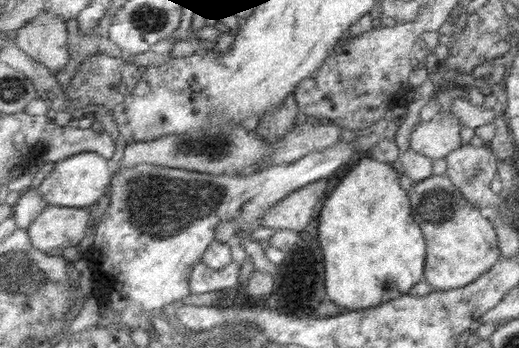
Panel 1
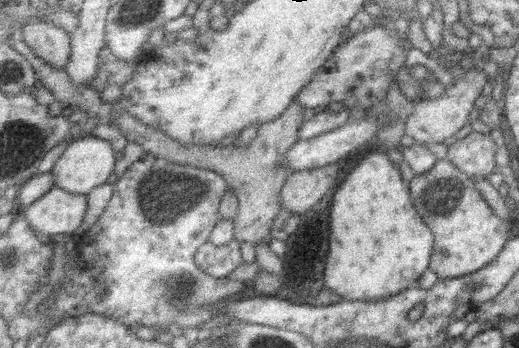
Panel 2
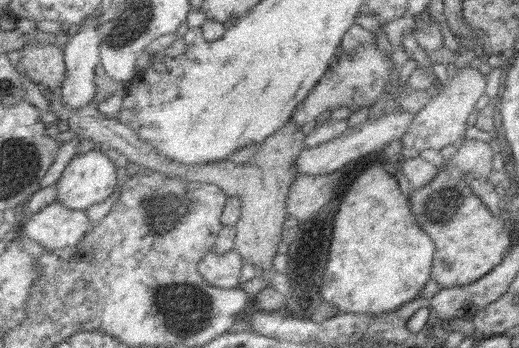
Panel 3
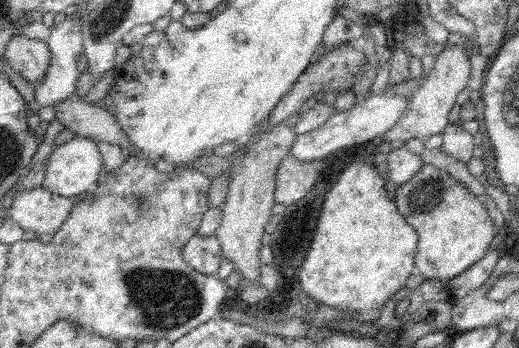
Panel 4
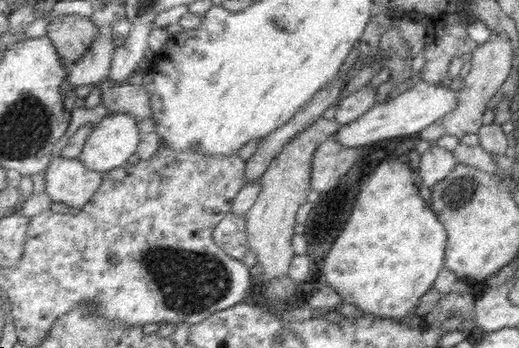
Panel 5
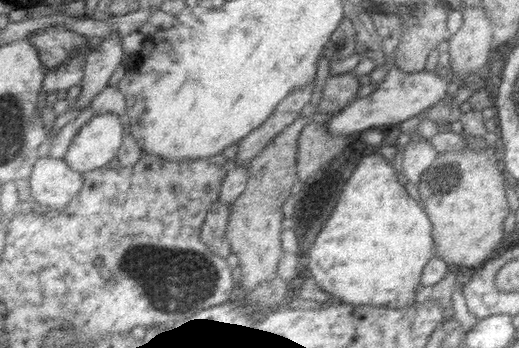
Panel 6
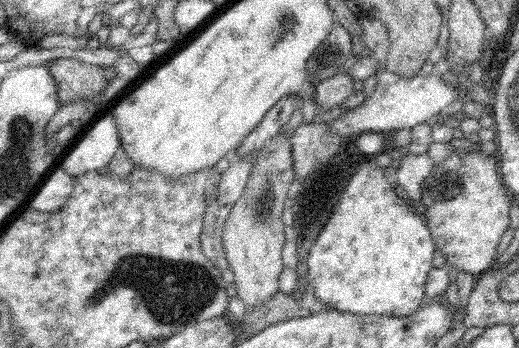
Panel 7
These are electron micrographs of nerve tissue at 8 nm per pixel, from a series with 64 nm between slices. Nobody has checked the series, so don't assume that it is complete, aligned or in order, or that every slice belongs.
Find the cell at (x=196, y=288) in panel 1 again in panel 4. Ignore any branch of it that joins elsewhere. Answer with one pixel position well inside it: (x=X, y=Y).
(x=206, y=254)

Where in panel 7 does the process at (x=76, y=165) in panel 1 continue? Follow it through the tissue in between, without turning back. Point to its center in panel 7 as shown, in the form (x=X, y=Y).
(x=94, y=148)

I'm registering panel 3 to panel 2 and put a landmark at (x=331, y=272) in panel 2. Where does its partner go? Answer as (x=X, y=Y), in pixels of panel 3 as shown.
(x=332, y=283)

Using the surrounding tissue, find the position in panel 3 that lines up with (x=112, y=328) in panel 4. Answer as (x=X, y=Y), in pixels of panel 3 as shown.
(x=130, y=340)

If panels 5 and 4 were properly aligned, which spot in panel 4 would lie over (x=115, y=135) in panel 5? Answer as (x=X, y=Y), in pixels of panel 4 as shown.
(x=81, y=158)

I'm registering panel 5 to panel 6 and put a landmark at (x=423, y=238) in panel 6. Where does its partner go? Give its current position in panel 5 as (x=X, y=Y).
(x=438, y=249)

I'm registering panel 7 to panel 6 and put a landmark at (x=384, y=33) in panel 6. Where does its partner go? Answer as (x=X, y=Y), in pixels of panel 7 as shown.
(x=376, y=37)

